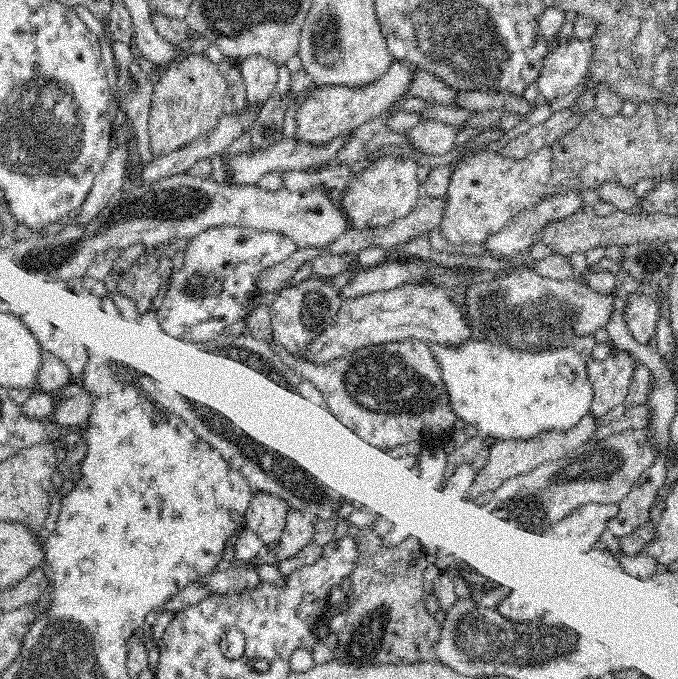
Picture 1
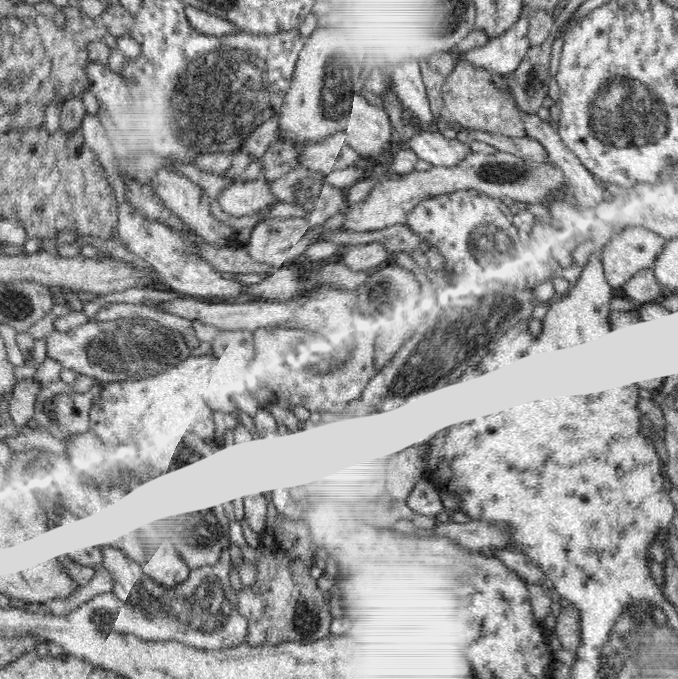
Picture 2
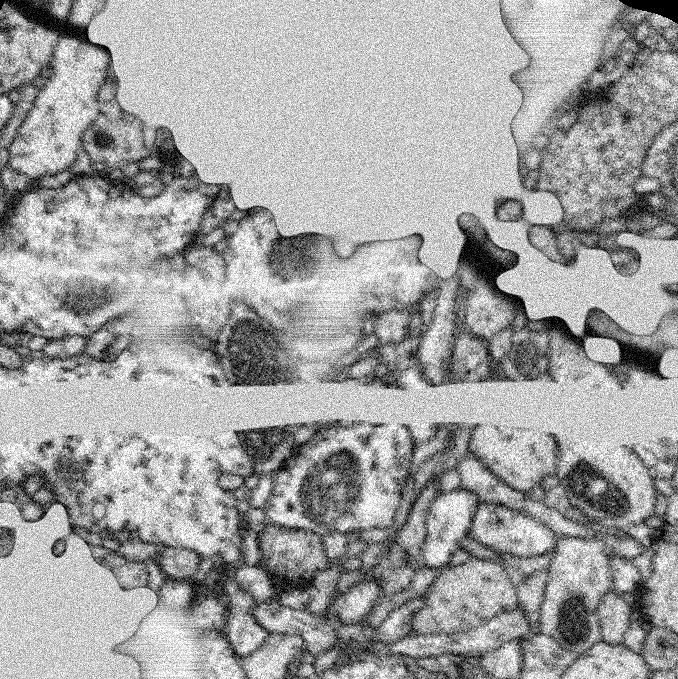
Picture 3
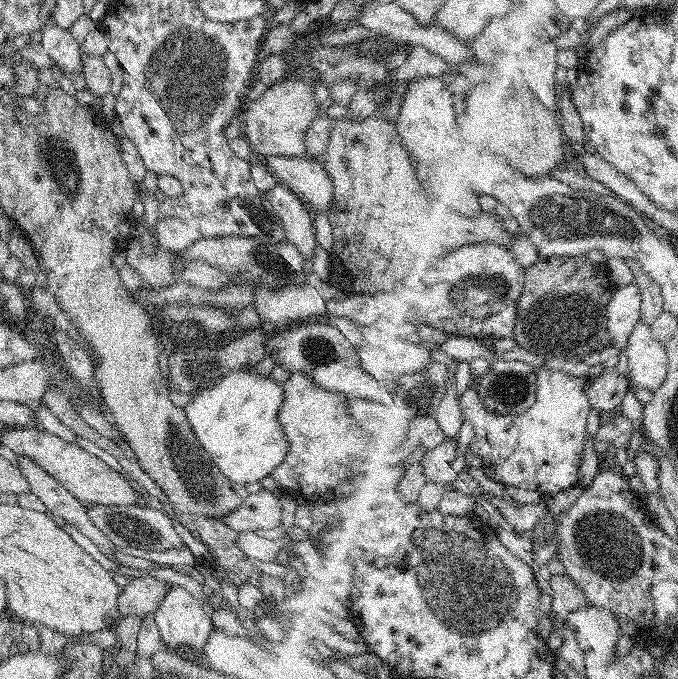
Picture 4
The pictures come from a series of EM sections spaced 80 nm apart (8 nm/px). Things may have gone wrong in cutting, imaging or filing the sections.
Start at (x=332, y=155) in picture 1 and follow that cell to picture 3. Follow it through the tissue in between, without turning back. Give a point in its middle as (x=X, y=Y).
(x=447, y=520)

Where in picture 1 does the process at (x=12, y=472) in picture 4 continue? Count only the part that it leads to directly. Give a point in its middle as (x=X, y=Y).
(x=599, y=473)

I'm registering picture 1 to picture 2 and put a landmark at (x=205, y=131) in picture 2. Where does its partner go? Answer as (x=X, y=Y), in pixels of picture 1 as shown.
(x=473, y=79)

